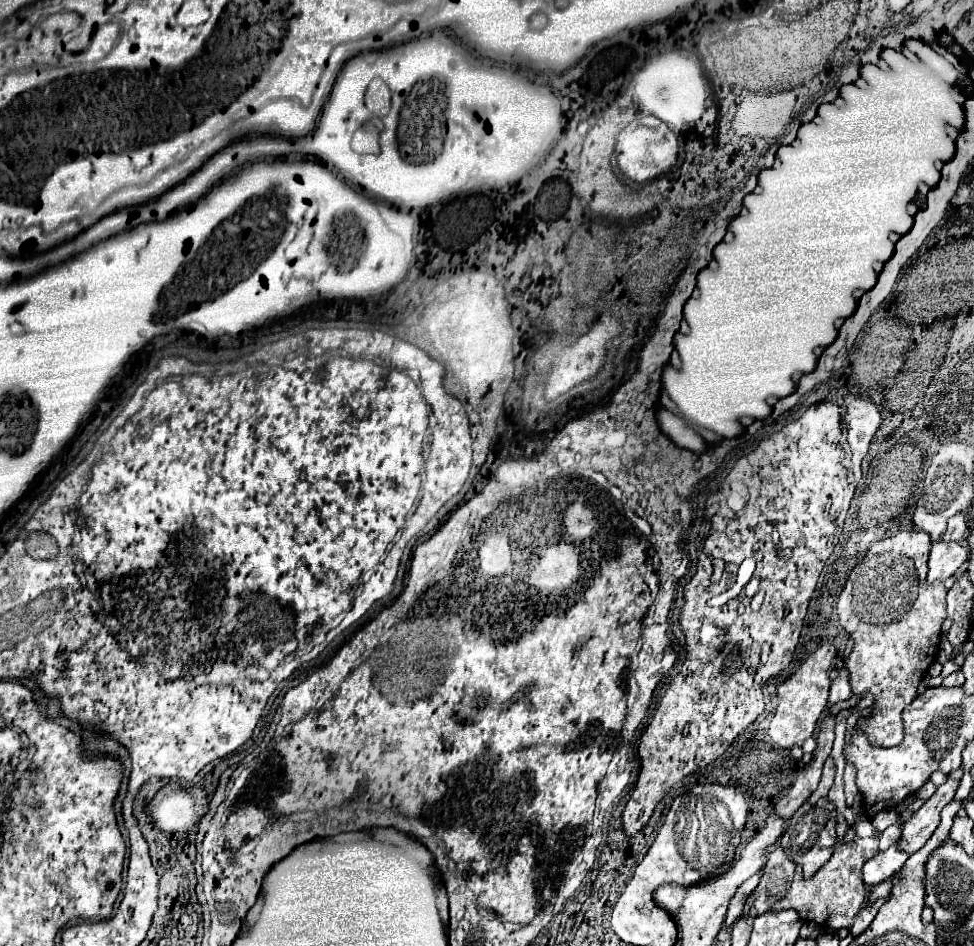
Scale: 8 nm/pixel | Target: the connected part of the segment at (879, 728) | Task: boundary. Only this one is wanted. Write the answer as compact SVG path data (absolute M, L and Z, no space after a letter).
M900 531L888 539L874 543L870 551L866 551L864 561L850 573L850 579L844 591L840 593L836 605L840 625L848 629L854 639L854 649L846 659L852 691L858 697L866 697L866 693L876 693L876 701L872 705L872 715L868 717L868 723L856 723L856 727L866 735L866 739L874 747L894 747L902 741L902 709L916 697L916 689L922 677L926 675L926 669L936 659L940 627L947 617L947 590L943 582L937 581L930 585L926 583L926 561L930 547L932 539L924 531Z

